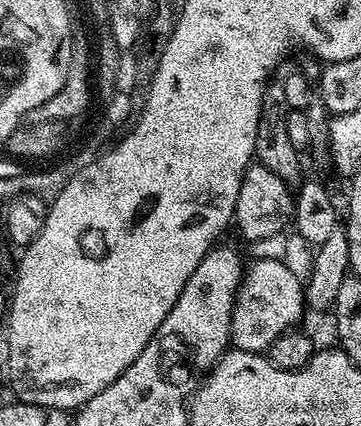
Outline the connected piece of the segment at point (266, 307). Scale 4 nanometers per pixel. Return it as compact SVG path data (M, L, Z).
M256 259L244 268L244 276L238 285L238 293L234 301L234 309L230 317L231 346L238 351L267 352L268 347L281 334L291 331L297 326L299 319L306 315L304 301L304 283L280 259Z

